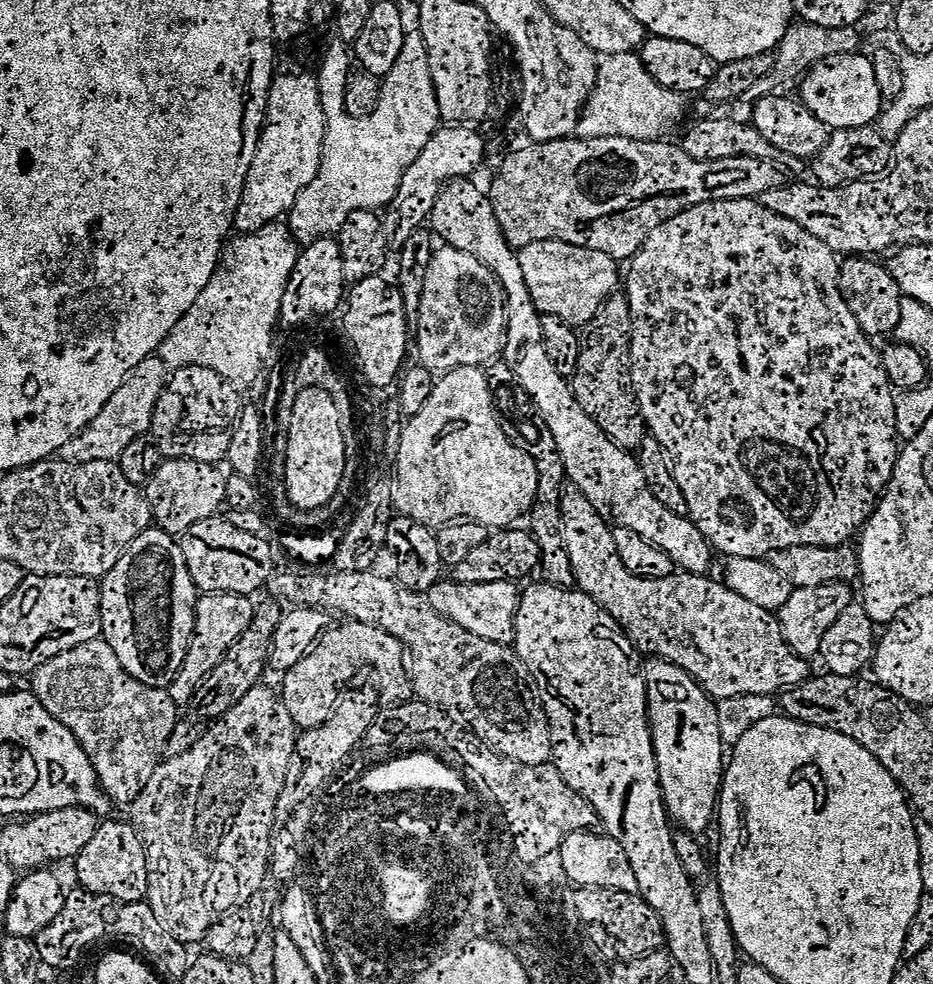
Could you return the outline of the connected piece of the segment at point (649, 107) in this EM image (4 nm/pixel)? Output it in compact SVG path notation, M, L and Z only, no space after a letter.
M637 53L605 57L600 63L599 76L596 79L595 90L592 92L578 125L579 135L583 139L594 137L626 137L631 140L656 140L663 133L678 123L684 108L678 104L679 95L662 87L646 70Z

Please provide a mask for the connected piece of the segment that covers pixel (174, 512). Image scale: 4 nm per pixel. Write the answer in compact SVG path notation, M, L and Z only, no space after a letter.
M164 460L161 465L157 472L155 470L149 475L146 483L146 499L148 507L152 511L155 527L179 538L190 530L190 526L194 526L203 520L213 519L219 513L216 511L220 507L222 509L225 507L228 499L229 477L227 475L223 476L219 472L221 470L219 467L203 464L202 462L194 462L193 460Z

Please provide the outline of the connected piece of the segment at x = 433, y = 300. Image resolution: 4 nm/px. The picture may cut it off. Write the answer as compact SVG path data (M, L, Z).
M440 246L433 251L429 270L426 271L425 290L421 294L421 310L414 329L414 348L420 351L419 363L433 374L452 374L455 368L476 370L492 361L508 342L507 304L504 292L490 269L482 266L473 256L451 246Z

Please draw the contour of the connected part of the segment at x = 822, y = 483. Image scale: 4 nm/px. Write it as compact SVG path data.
M759 199L755 200L723 200L722 202L710 202L709 204L694 206L693 209L686 210L685 213L678 214L672 220L667 220L664 226L651 235L641 245L640 253L631 261L632 269L626 272L626 284L628 280L628 305L626 311L631 323L631 351L632 351L632 382L636 391L637 402L640 404L640 412L644 416L647 431L668 451L668 456L672 459L672 476L676 479L676 484L680 487L680 492L684 495L684 500L688 503L687 515L693 524L704 530L705 536L709 537L713 545L725 544L725 557L741 556L751 560L762 560L771 557L773 553L785 553L789 549L805 548L842 548L849 543L848 539L855 537L868 523L872 517L872 511L880 503L881 496L887 488L892 471L896 465L898 455L898 437L896 433L895 420L895 395L888 381L886 368L883 366L881 349L875 348L873 341L858 326L854 314L850 310L845 293L840 293L840 264L841 262L832 253L830 246L826 246L814 234L810 234L801 224L796 227L800 232L800 244L802 244L802 254L790 254L786 252L780 244L772 244L770 240L764 240L756 236L756 208L760 205Z

